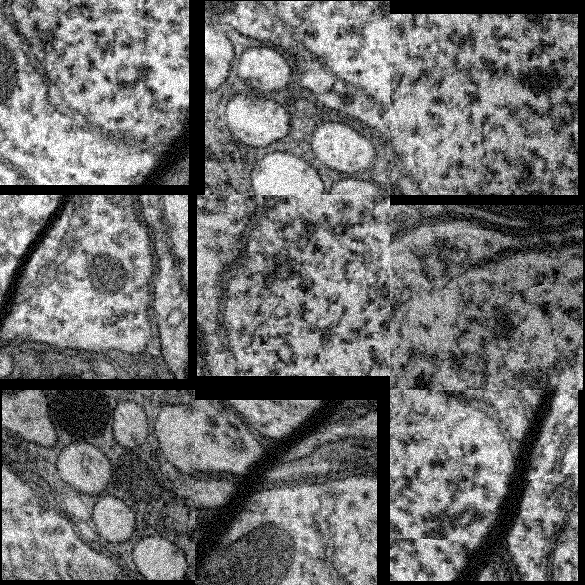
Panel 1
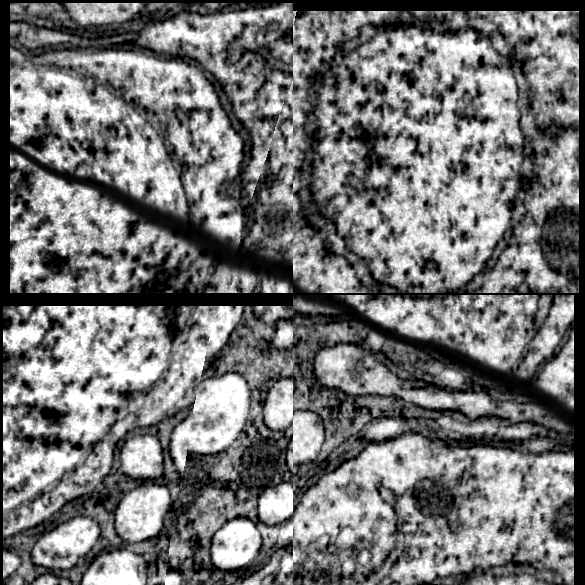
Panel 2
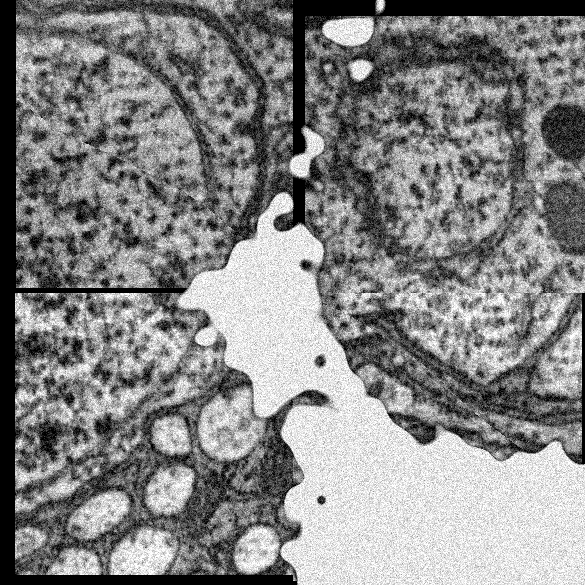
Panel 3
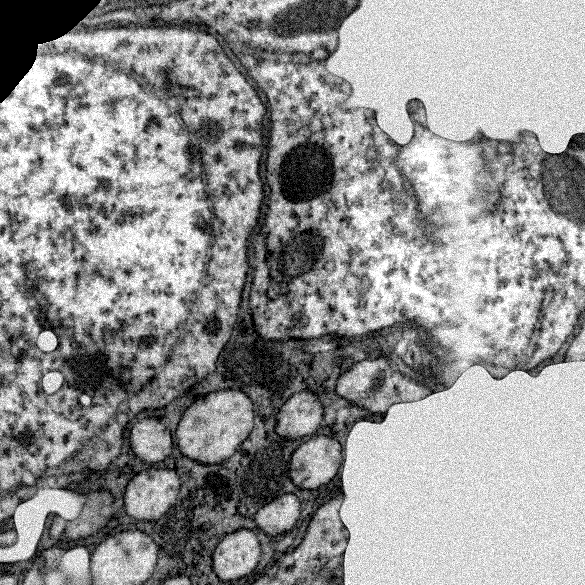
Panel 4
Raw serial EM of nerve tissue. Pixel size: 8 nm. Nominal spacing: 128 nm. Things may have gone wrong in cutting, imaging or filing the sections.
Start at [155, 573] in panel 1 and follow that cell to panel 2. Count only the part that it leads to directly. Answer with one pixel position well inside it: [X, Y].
[237, 545]

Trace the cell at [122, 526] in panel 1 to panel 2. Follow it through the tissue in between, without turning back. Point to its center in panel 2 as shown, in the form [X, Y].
[277, 505]

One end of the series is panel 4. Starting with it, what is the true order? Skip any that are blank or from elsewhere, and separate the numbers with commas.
4, 3, 2, 1

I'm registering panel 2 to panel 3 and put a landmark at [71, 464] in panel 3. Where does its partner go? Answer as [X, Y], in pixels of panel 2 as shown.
[48, 485]

